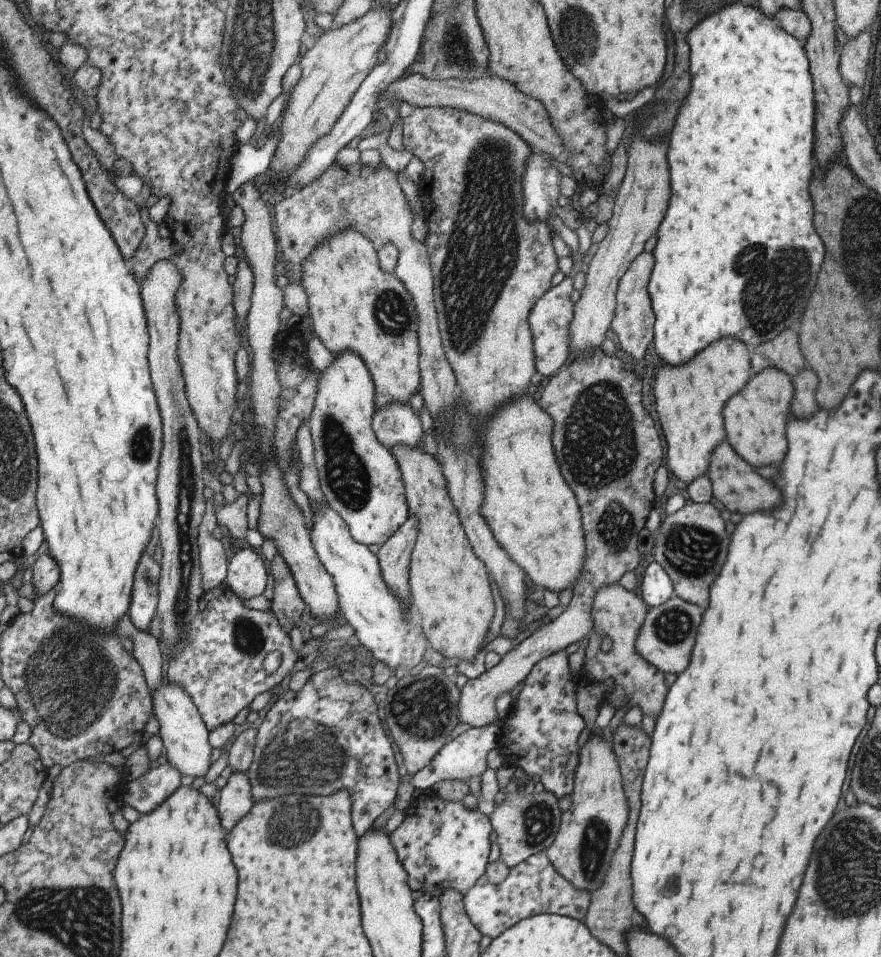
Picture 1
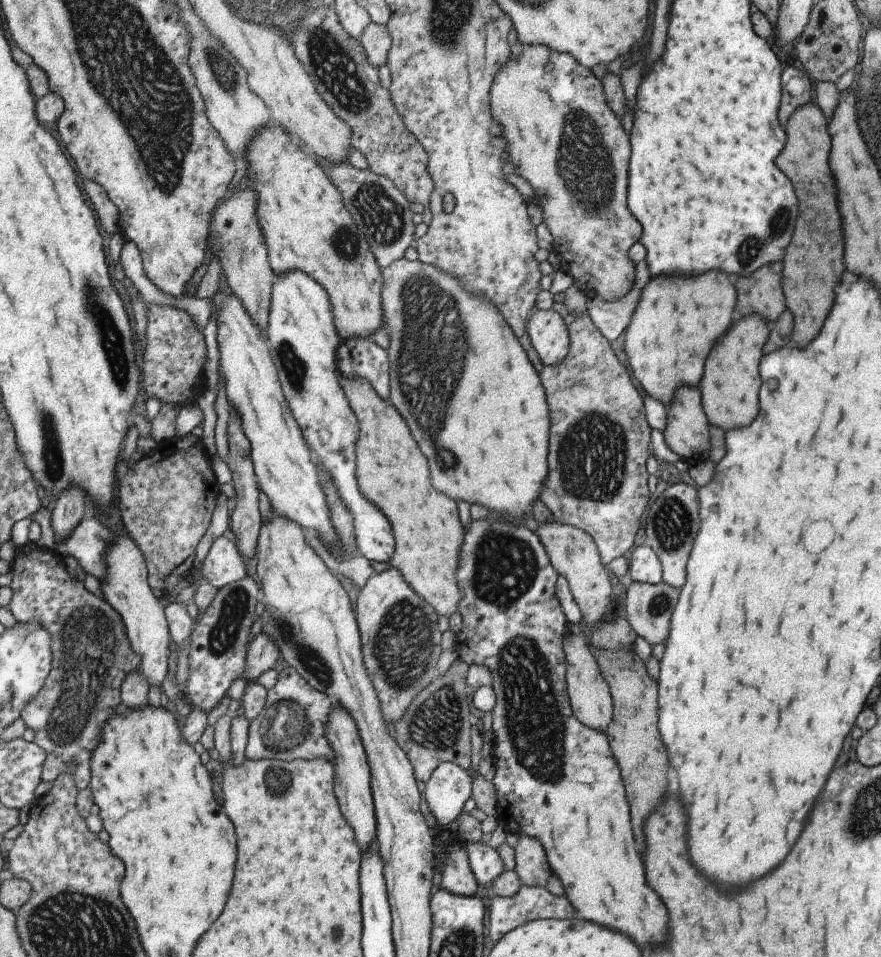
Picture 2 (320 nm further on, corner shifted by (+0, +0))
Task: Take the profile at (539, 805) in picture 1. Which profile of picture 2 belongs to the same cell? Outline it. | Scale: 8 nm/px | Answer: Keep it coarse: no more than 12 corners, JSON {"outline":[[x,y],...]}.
{"outline":[[519,835],[515,875],[524,886],[543,886],[551,876],[543,846]]}

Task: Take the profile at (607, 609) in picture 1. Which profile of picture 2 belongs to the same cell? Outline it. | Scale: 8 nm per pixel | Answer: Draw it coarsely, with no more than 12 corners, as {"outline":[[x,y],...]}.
{"outline":[[554,520],[536,534],[587,627],[614,608],[591,538]]}

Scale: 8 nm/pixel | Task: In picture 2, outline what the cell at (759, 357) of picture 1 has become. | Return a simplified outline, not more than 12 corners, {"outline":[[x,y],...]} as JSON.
{"outline":[[782,264],[733,276],[736,317],[769,323],[785,308]]}

